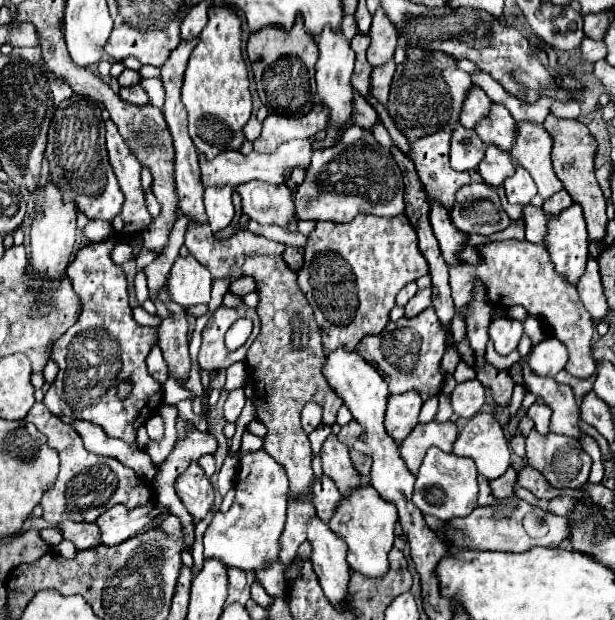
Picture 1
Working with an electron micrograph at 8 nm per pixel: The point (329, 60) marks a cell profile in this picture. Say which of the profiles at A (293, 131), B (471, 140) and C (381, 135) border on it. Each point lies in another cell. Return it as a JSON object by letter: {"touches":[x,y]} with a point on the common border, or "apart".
{"A":{"touches":[327,110]},"B":"apart","C":"apart"}

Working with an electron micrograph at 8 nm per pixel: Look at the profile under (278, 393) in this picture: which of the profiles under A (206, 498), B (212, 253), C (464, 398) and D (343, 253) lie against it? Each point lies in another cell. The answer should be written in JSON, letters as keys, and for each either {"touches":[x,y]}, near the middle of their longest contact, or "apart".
{"A":"apart","B":{"touches":[256,256]},"C":"apart","D":{"touches":[312,312]}}

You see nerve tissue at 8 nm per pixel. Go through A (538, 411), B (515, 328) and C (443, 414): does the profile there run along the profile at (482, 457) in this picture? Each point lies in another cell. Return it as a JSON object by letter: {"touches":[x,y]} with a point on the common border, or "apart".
{"A":"apart","B":"apart","C":"apart"}

